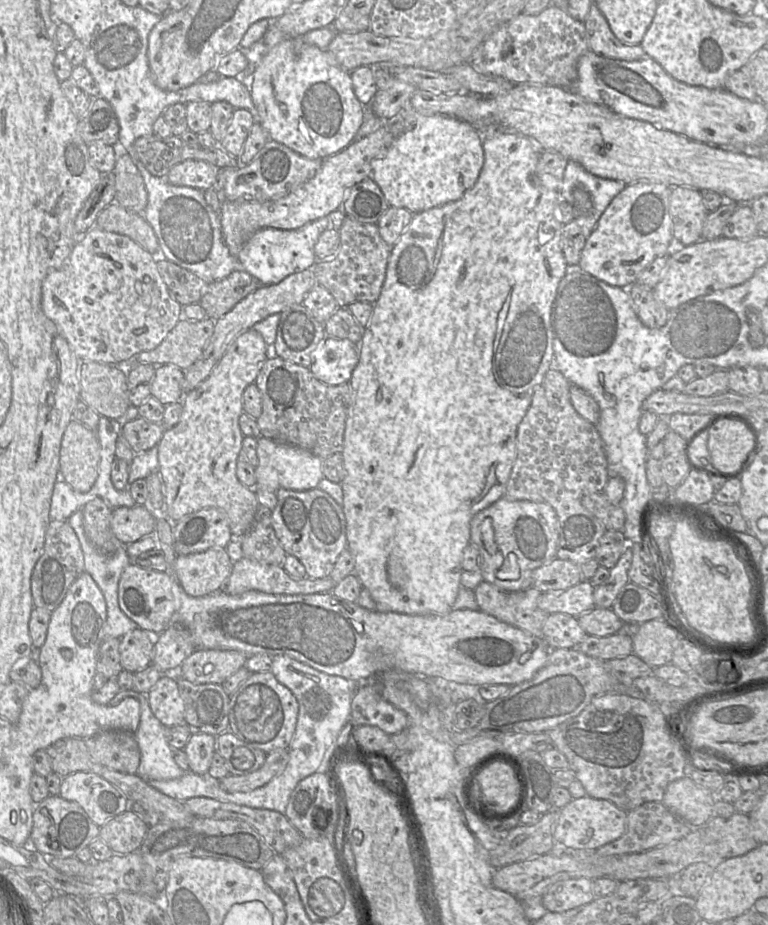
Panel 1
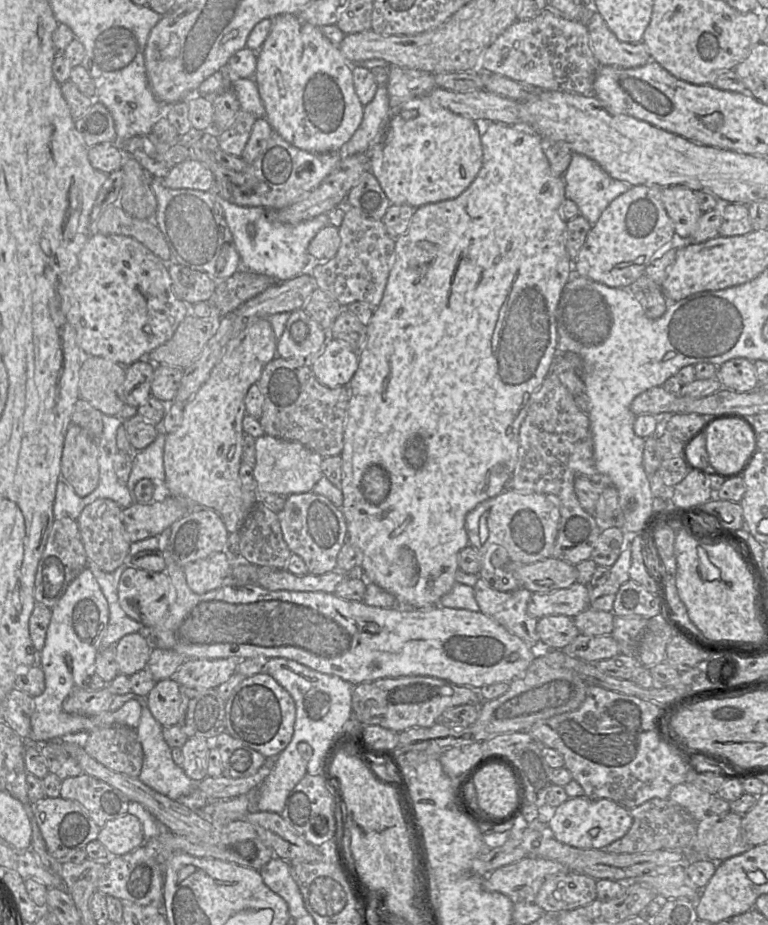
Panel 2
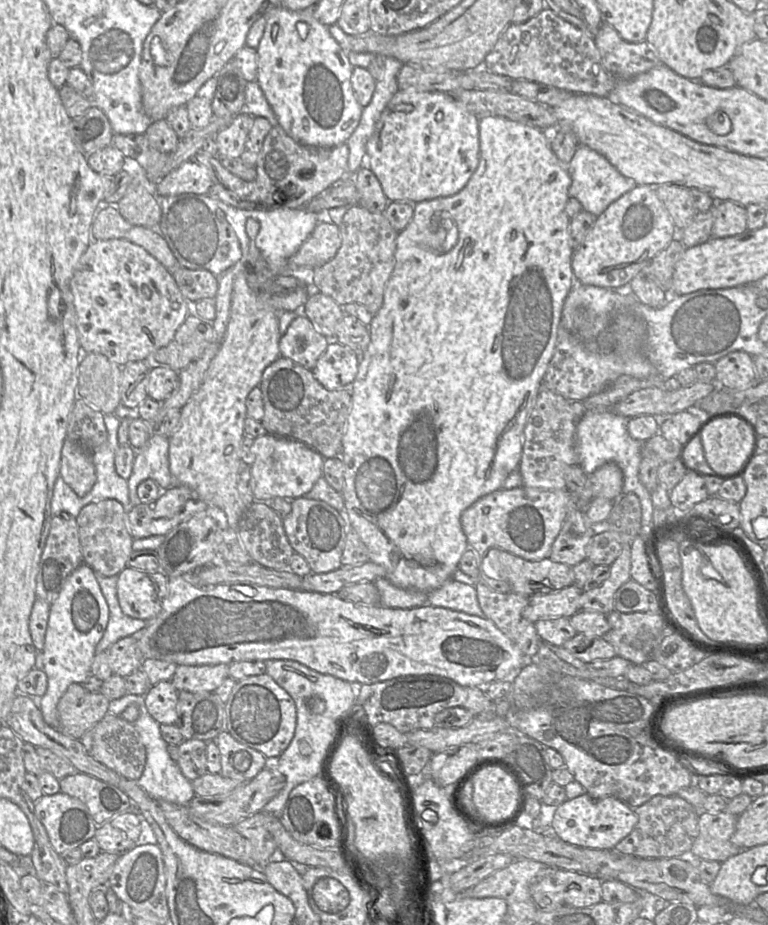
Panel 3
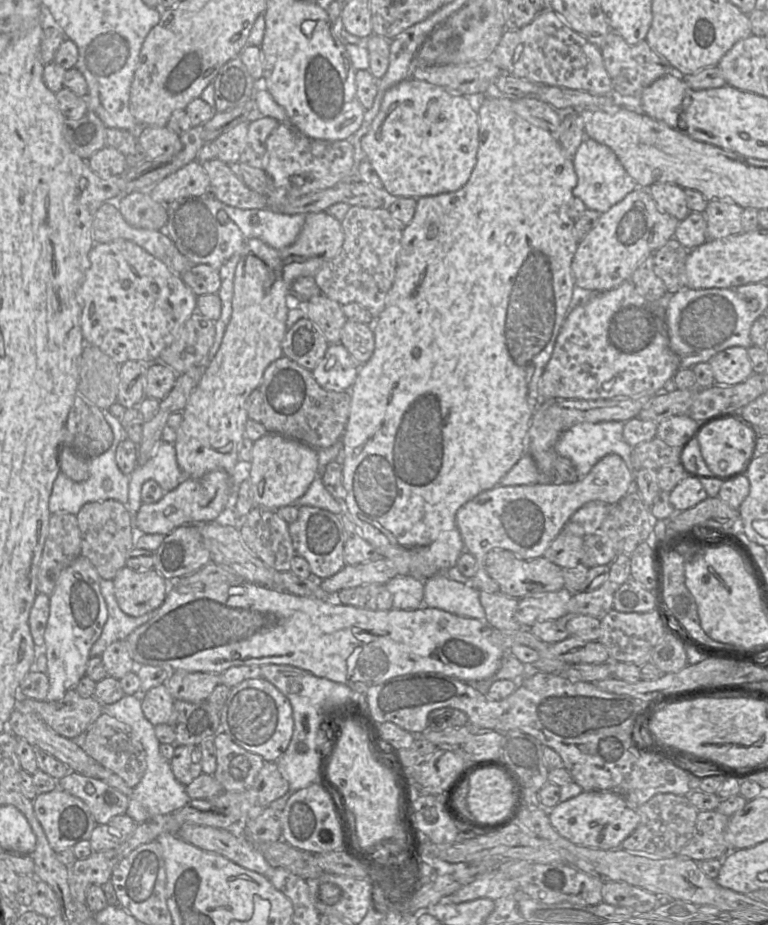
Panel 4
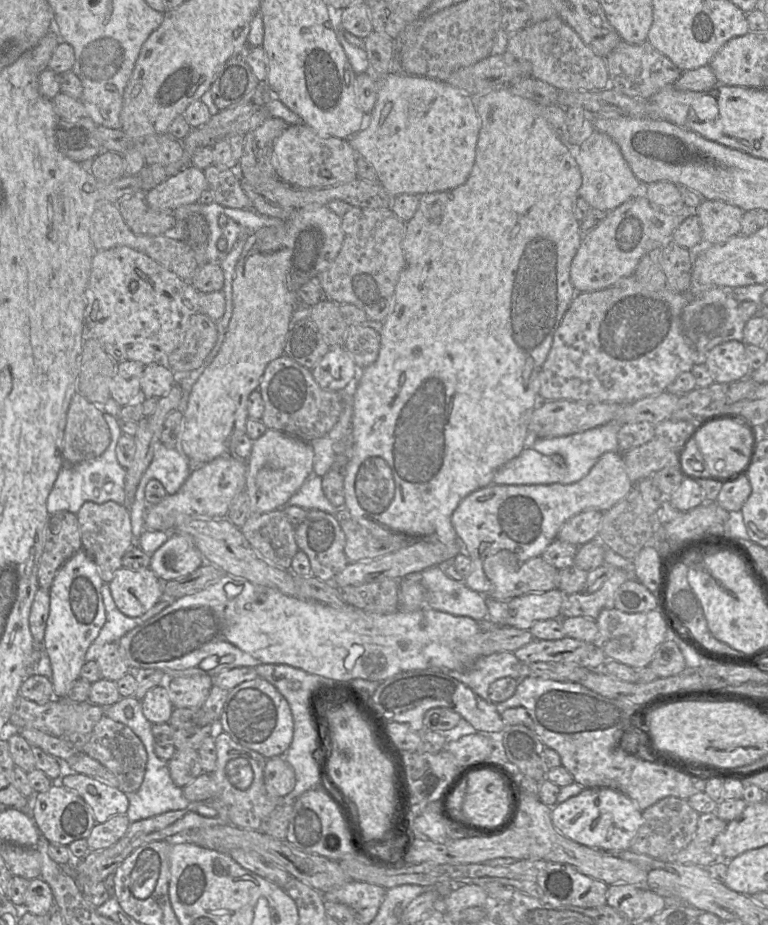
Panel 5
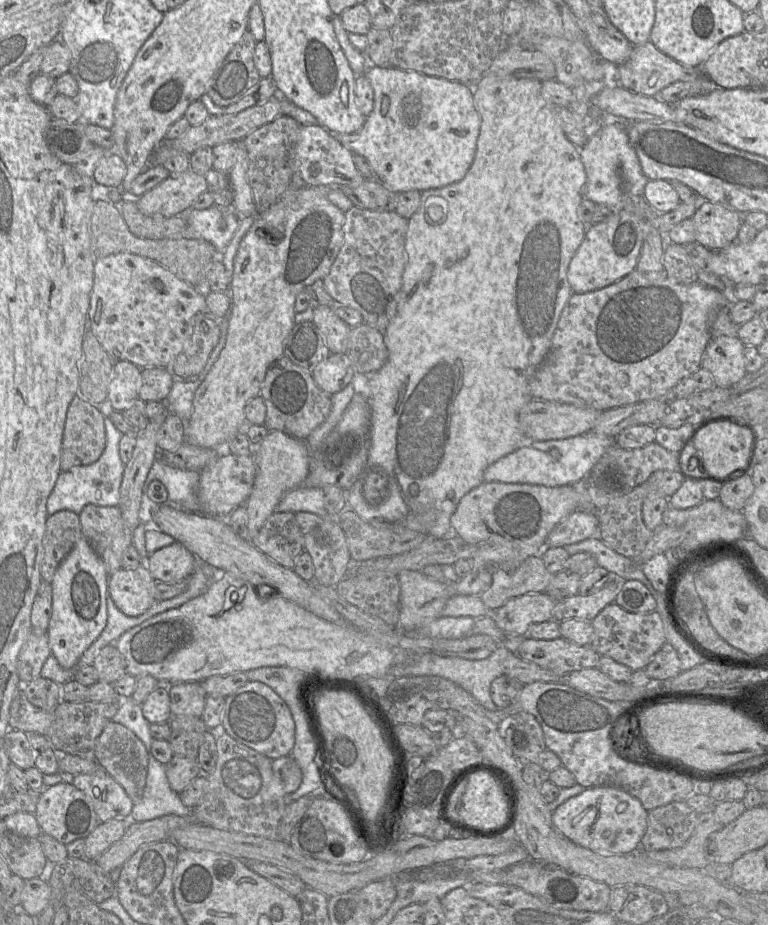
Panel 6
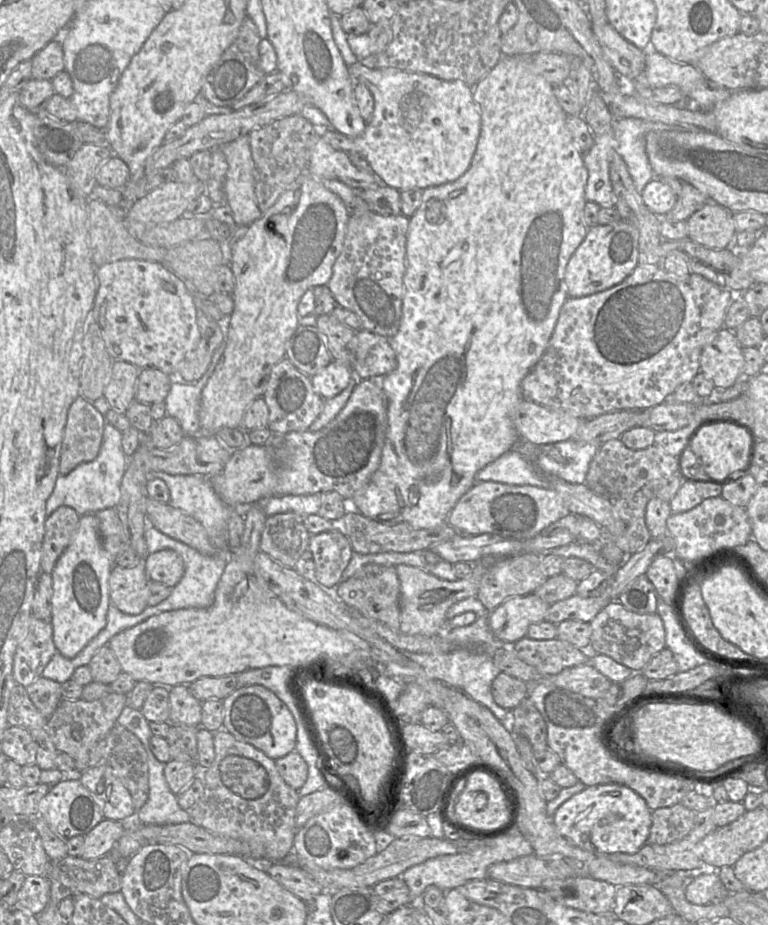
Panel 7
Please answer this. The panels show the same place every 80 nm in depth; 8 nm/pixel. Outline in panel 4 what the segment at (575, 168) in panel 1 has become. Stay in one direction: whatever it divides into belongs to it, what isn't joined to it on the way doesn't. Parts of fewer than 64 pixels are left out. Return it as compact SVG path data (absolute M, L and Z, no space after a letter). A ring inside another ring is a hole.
M585 137L573 155L572 161L577 175L577 184L572 193L574 197L578 197L584 202L587 209L604 213L639 187L615 153L608 146L591 138Z

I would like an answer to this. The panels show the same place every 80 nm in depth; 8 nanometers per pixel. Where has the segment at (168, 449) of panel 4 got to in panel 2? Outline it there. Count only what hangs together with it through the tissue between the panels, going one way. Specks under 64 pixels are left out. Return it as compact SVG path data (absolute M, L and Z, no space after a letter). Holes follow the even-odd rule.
M162 430L155 440L144 449L133 452L132 469L127 487L133 495L135 485L143 478L148 478L157 486L158 496L169 495L164 485L165 471L163 465L163 450L166 433Z

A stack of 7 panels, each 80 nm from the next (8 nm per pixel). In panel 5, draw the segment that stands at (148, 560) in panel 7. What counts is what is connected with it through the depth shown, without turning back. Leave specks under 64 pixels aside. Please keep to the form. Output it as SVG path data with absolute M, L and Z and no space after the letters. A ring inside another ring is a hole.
M169 532L169 538L153 554L149 568L164 583L191 574L205 562L193 540L181 533Z

